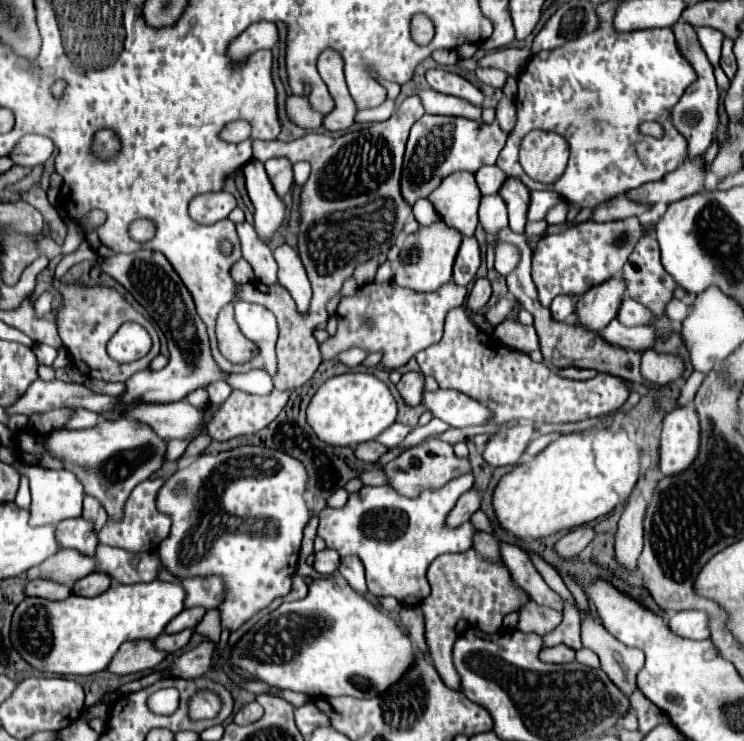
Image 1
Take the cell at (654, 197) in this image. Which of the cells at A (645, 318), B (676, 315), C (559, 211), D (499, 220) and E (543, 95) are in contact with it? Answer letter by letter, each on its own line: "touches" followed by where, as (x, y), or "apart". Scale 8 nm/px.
A: apart
B: apart
C: apart
D: apart
E: touches (655, 180)

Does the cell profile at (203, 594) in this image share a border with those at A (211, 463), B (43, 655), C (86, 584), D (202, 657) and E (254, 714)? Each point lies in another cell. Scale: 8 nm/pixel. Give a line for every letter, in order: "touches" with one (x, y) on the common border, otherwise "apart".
A: touches (211, 575)
B: touches (186, 594)
C: apart
D: apart
E: apart

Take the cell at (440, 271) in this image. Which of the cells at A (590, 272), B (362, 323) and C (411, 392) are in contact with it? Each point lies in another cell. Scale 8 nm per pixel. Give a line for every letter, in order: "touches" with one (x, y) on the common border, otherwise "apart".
A: apart
B: touches (419, 292)
C: apart

